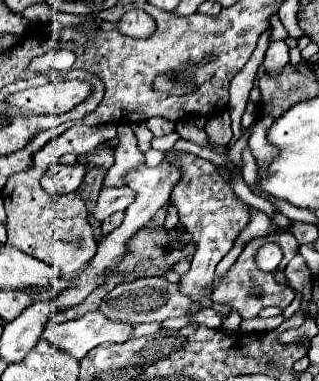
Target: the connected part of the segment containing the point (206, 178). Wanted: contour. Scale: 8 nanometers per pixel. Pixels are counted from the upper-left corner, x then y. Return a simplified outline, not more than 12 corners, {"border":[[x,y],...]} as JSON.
{"border":[[168,150],[170,200],[194,236],[182,292],[200,310],[216,264],[248,224],[248,206],[212,162]]}

